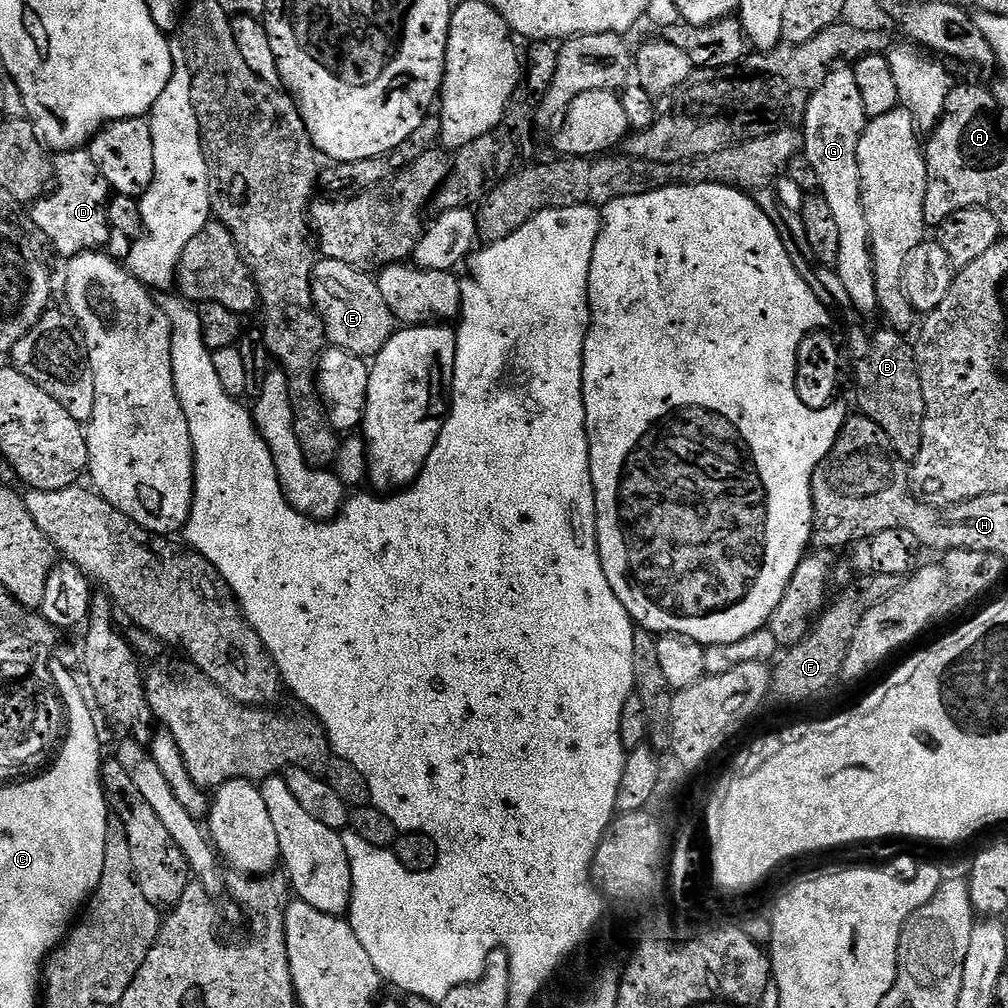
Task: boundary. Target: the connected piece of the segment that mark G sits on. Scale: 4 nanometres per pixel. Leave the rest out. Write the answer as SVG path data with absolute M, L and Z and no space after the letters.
M837 66L826 74L826 82L814 90L806 106L802 125L802 155L809 160L818 174L820 183L818 192L830 206L835 225L839 231L838 258L834 272L840 279L840 288L848 295L848 300L860 312L873 312L878 309L878 290L874 286L874 262L872 261L872 243L870 230L866 226L866 210L862 206L862 174L858 170L858 142L870 117L862 106L862 94L858 94L858 78L854 78L852 68Z

